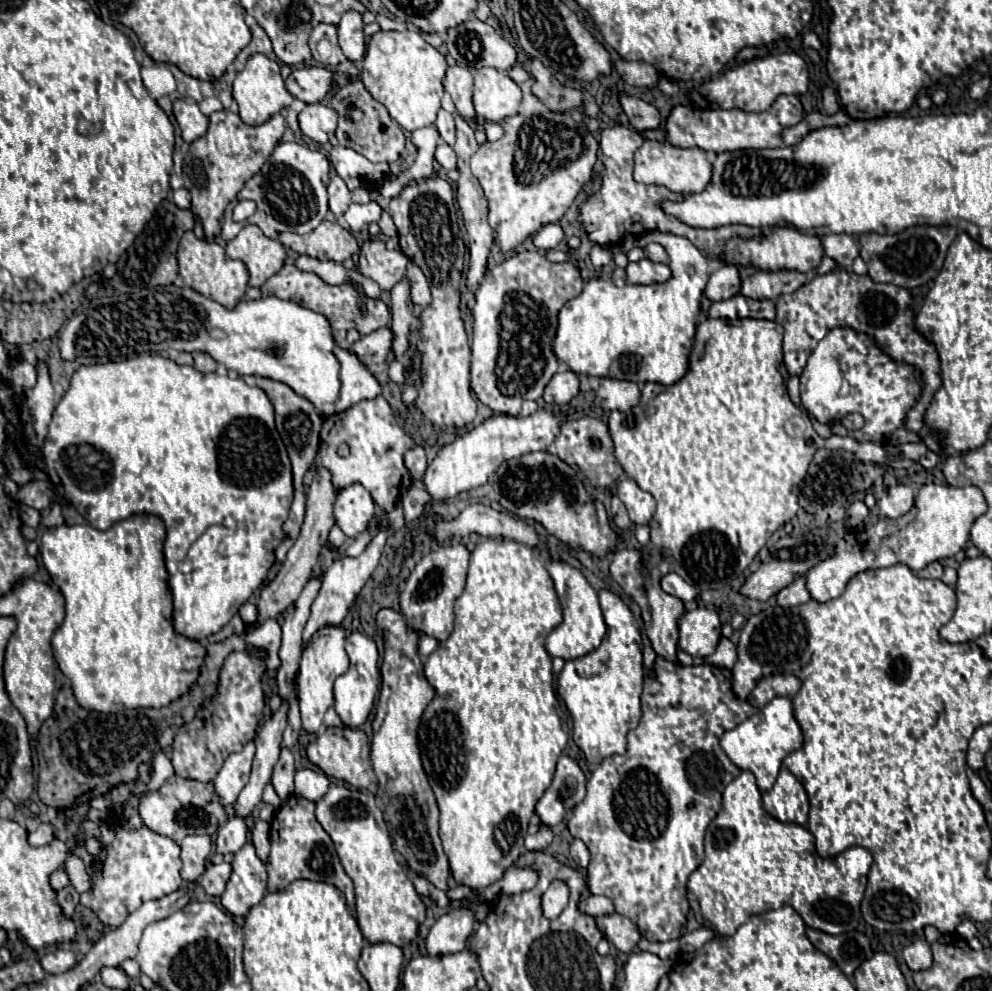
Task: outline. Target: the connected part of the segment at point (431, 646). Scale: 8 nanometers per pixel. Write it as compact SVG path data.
M423 635L421 641L419 641L419 653L421 653L421 657L425 659L427 655L431 655L431 653L435 651L437 643L439 643L437 639L433 639L433 637L429 637L429 635Z

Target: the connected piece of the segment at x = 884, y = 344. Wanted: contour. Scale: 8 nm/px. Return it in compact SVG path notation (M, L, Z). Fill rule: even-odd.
M835 269L831 273L819 275L813 281L805 283L799 291L785 295L777 301L777 323L785 329L783 339L783 353L787 371L799 375L805 367L805 361L811 349L817 347L821 337L827 335L829 329L835 327L853 327L861 333L873 335L881 349L885 349L895 361L907 361L909 365L917 367L923 373L923 397L919 403L907 413L905 427L921 433L925 429L925 413L933 401L933 395L941 387L941 369L939 369L939 355L931 341L927 341L915 329L915 315L911 309L911 293L903 287L891 283L875 283L867 275L855 275L853 271Z

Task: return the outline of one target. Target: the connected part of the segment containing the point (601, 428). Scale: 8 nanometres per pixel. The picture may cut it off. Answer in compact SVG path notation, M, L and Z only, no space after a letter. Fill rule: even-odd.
M581 417L581 419L573 419L573 421L565 421L561 425L559 435L555 437L555 441L551 443L549 451L557 457L561 457L565 463L569 465L577 465L583 469L583 473L587 475L587 479L599 487L605 489L609 487L613 481L617 481L623 475L623 469L617 465L615 457L613 457L613 443L609 441L609 431L607 425L599 419L593 417Z

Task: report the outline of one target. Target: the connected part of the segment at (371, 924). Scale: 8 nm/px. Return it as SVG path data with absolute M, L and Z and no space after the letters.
M331 785L325 797L315 801L315 817L333 839L345 873L355 883L357 923L367 941L389 941L397 947L409 945L417 937L419 923L425 921L425 905L411 879L395 857L387 825L371 793L361 793L349 785Z

